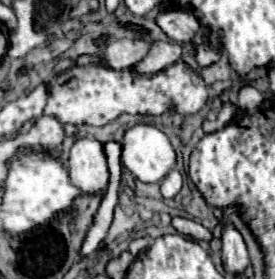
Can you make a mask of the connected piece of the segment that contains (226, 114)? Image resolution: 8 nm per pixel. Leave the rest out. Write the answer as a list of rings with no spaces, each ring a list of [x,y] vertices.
[[[226,102],[222,104],[220,112],[218,112],[218,118],[216,118],[216,128],[224,128],[232,118],[234,118],[234,112],[238,110],[238,104],[232,104],[232,102]]]

